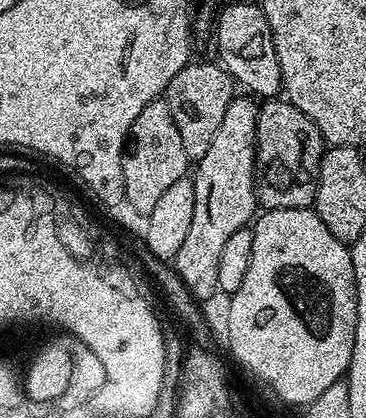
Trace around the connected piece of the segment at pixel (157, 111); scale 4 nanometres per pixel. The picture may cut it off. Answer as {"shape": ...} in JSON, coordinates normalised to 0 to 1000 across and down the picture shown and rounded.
{"shape":[[[432,239],[402,249],[380,278],[369,278],[369,297],[352,311],[358,337],[347,349],[347,366],[336,380],[336,440],[342,443],[342,483],[369,510],[383,517],[404,517],[413,498],[445,471],[454,450],[467,450],[478,431],[508,423],[522,407],[522,385],[505,354],[500,354],[497,328],[470,285],[467,258],[451,239]]]}

